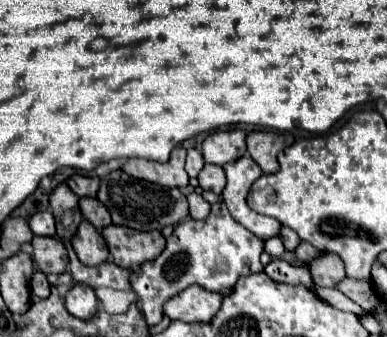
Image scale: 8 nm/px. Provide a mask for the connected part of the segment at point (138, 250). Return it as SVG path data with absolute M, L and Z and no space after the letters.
M108 225L102 229L102 237L114 263L128 269L156 259L164 249L164 237L160 231L134 231L120 225Z

